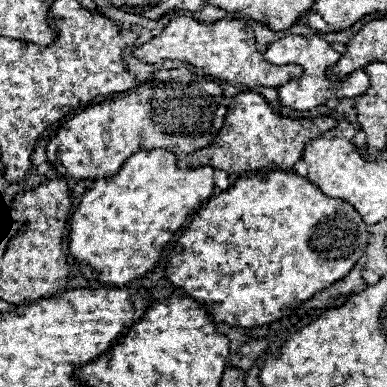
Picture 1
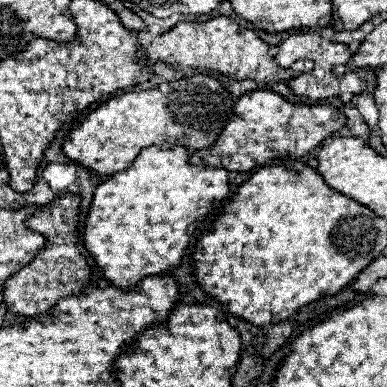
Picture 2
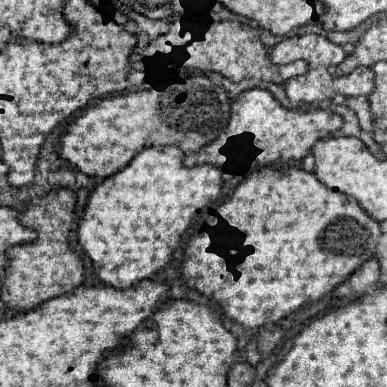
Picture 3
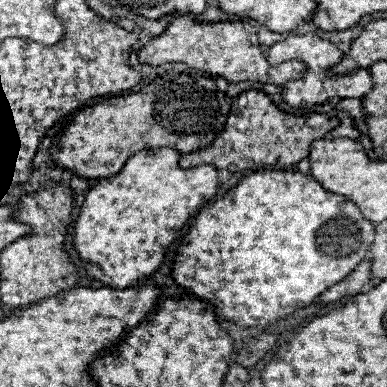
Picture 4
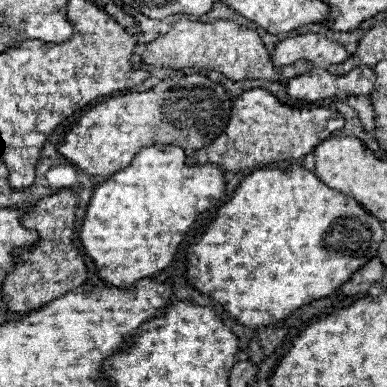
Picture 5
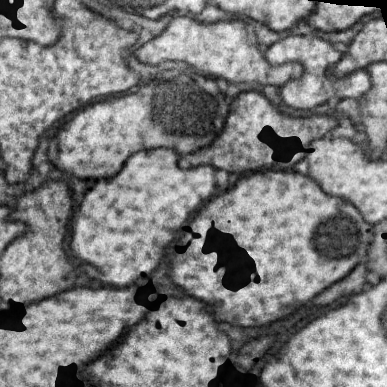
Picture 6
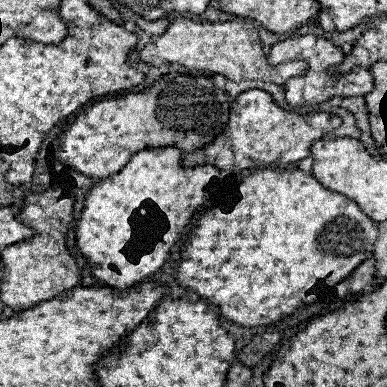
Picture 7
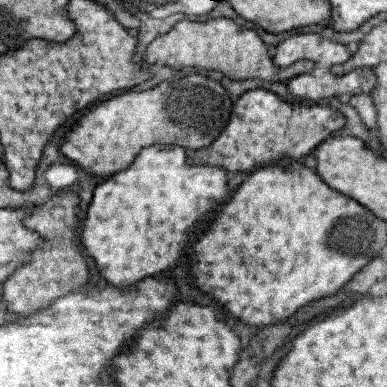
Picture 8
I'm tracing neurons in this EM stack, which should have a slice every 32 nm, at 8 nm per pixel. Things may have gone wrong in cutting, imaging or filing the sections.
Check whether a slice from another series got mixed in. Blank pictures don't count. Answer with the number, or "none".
none

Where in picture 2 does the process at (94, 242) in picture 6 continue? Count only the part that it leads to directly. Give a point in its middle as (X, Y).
(141, 220)

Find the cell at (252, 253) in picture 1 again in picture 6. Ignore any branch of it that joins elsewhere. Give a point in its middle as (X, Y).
(257, 253)

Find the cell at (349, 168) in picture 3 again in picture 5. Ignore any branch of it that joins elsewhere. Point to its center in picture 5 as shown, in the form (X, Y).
(383, 188)

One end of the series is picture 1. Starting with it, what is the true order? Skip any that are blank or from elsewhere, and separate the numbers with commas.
1, 6, 4, 7, 3, 5, 8, 2

